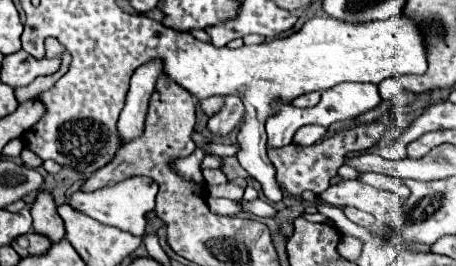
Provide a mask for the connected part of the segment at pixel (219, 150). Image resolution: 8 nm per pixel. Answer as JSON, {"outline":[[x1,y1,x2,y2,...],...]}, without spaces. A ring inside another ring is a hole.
{"outline":[[212,143,206,147,206,155,216,155,216,157,230,157,238,152,238,144,220,145,220,143]]}

